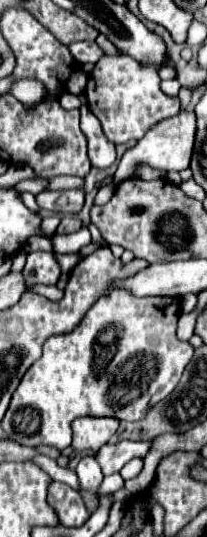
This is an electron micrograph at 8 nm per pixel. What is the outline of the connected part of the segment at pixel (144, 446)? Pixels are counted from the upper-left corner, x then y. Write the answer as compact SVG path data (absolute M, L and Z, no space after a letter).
M119 440L117 444L111 444L111 466L103 466L103 474L111 476L119 472L131 458L145 458L149 450L151 450L151 442Z

